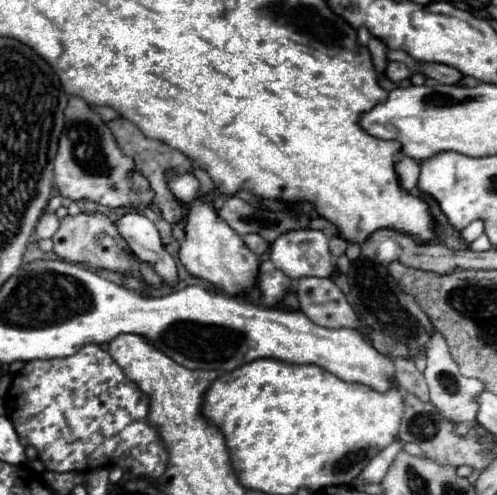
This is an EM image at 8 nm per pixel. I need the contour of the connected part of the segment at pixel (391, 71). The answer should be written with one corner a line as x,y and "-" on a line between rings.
389,62
387,70
385,70
385,76
391,82
401,82
401,80
405,80
405,78
411,76
411,70
405,64
401,64
401,62

